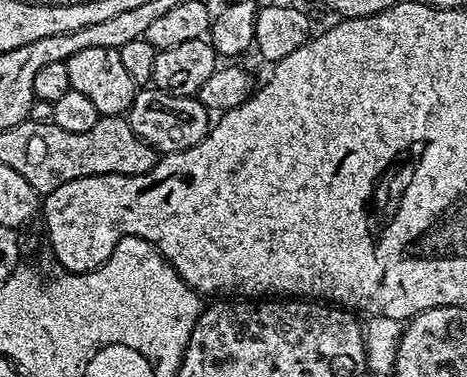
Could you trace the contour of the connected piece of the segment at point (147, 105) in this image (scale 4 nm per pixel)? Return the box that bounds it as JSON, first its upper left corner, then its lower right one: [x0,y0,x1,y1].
[128,87,212,154]

